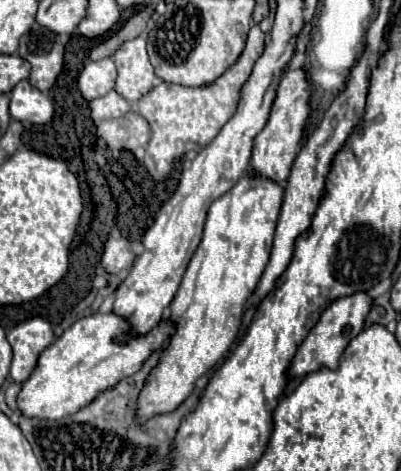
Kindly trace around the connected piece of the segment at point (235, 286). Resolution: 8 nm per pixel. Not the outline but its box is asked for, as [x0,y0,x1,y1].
[137,175,281,421]

